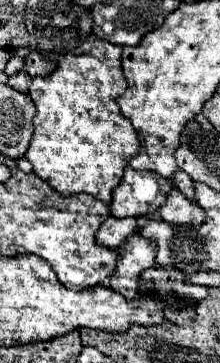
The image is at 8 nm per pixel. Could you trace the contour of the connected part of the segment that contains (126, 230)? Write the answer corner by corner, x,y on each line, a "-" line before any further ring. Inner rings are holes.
108,217
104,225
96,233
96,241
106,247
120,247
120,243
128,237
132,237
138,231
138,223
132,217

